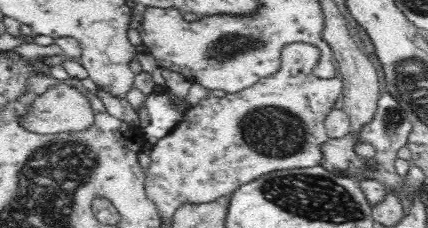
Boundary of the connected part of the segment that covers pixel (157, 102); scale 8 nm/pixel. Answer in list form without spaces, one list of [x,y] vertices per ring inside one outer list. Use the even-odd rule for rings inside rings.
[[[151,92],[147,102],[145,102],[145,112],[147,112],[147,122],[143,122],[141,134],[145,140],[145,146],[153,148],[163,136],[167,136],[175,126],[183,120],[173,108],[167,104],[167,94],[163,92]]]

